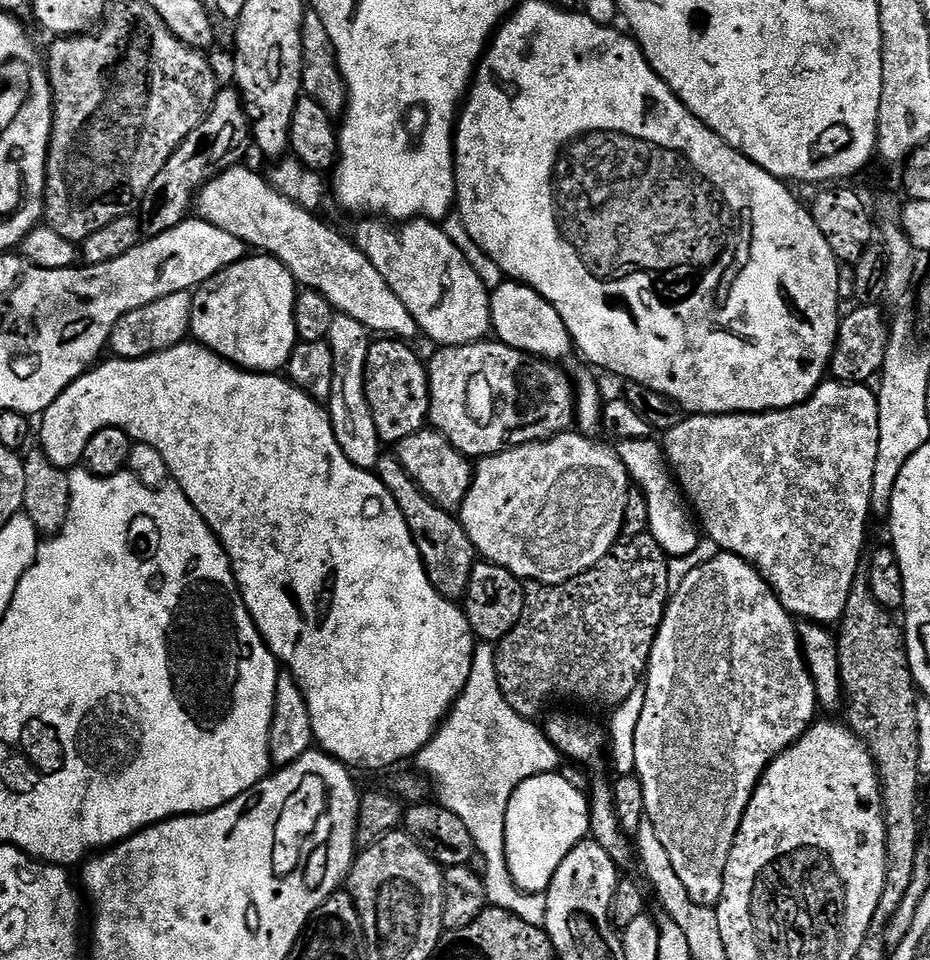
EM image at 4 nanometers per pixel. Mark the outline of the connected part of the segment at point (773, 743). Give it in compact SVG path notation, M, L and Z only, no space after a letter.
M720 552L710 562L690 570L690 574L686 574L686 578L682 578L680 585L671 593L660 633L656 636L648 659L648 671L642 687L642 718L638 718L638 730L634 734L634 775L642 782L642 794L646 798L644 814L646 820L653 824L658 841L662 842L663 849L669 854L671 865L678 874L679 881L686 886L690 898L702 906L715 908L722 898L726 862L730 858L734 838L742 826L746 806L762 774L789 746L796 744L798 738L802 738L802 734L808 731L817 719L816 687L812 675L808 672L808 664L804 661L804 649L800 642L797 621L792 613L782 606L782 602L776 597L776 591L766 583L753 564L746 563L741 556L735 556L733 552Z

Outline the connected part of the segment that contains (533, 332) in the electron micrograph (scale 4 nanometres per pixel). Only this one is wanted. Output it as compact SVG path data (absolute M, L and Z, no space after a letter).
M504 282L490 292L492 302L492 332L502 344L509 344L531 356L539 356L549 362L561 362L568 355L573 355L574 345L566 330L566 322L558 318L558 310L546 302L533 288L527 288L519 282Z

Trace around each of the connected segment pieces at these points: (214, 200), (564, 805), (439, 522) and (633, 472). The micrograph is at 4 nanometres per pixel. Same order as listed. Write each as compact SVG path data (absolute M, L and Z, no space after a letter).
M244 167L227 168L224 172L219 172L213 180L207 181L204 187L196 193L194 212L199 219L218 226L218 230L226 230L226 234L234 234L234 238L241 240L249 249L273 256L278 262L282 262L282 266L286 266L286 270L290 270L290 274L301 289L309 288L322 294L322 298L326 298L326 302L330 302L330 306L337 313L362 322L368 331L397 336L403 340L411 340L410 338L419 335L419 325L414 322L406 306L394 294L390 286L386 285L382 274L378 273L374 264L362 254L360 248L356 247L351 239L346 240L330 225L323 224L316 217L315 211L286 198L279 190L272 187L265 177L263 180L258 173L251 172L250 169Z
M559 771L526 780L523 791L532 796L512 796L506 810L506 862L514 882L524 892L544 894L566 854L589 835L590 800L570 786Z
M381 455L374 469L376 476L390 490L390 498L398 502L398 510L402 510L402 518L406 518L406 526L414 538L414 546L418 546L418 554L424 563L426 574L438 590L440 596L453 602L463 601L466 586L470 582L472 568L478 562L476 547L470 542L466 530L453 513L442 510L423 492L406 474L402 462L398 462L395 455Z
M652 438L621 440L615 445L614 451L619 456L622 466L626 466L631 483L640 488L646 498L648 532L656 539L665 556L685 556L698 546L702 536L694 523L690 505L684 493L680 491L680 485L676 483L671 468L668 467L668 457L665 456L663 447L654 441Z

